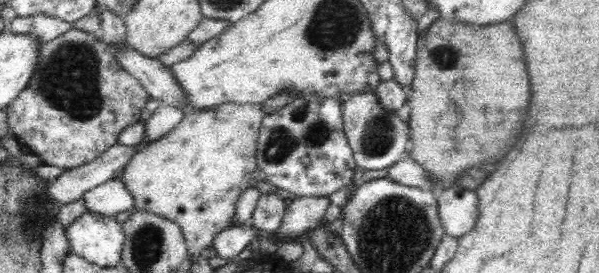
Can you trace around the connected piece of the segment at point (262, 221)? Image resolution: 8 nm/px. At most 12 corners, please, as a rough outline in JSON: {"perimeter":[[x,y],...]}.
{"perimeter":[[263,194],[253,212],[253,228],[273,236],[287,206],[277,194]]}

